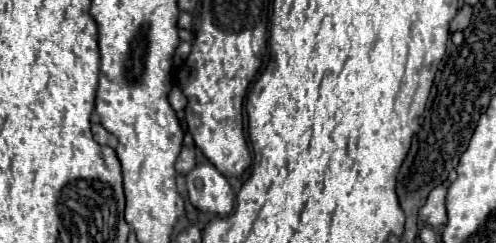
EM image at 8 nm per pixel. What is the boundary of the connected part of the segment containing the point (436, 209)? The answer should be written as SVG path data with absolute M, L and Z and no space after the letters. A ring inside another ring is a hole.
M437 186L433 188L433 192L429 194L425 206L419 210L419 218L429 224L429 226L443 226L447 222L447 212L445 212L445 196L447 196L447 188L445 186Z

